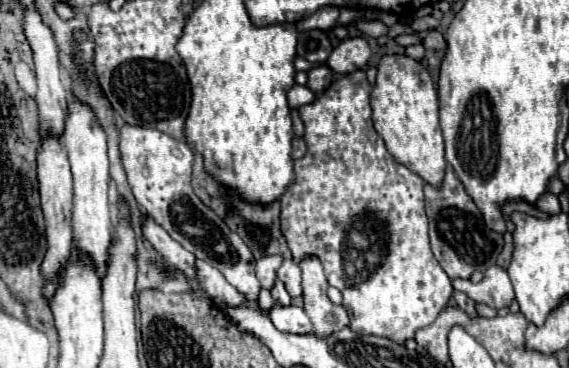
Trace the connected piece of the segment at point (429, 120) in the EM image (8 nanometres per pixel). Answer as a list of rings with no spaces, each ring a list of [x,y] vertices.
[[[384,55],[378,63],[370,103],[374,127],[384,139],[390,155],[426,183],[440,187],[446,169],[444,139],[438,121],[438,93],[426,67],[408,55]]]

